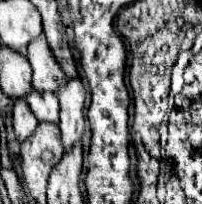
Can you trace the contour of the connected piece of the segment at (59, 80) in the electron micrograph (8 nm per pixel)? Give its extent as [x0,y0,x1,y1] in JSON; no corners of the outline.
[28,36,66,94]

